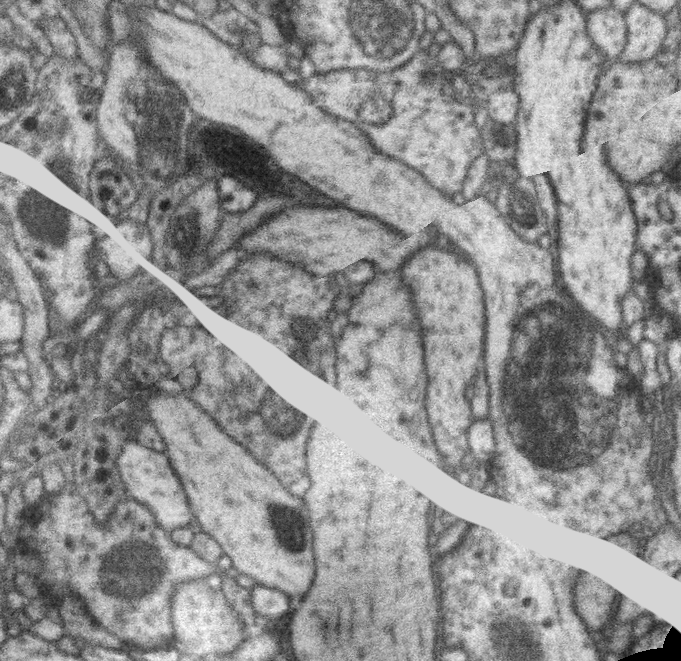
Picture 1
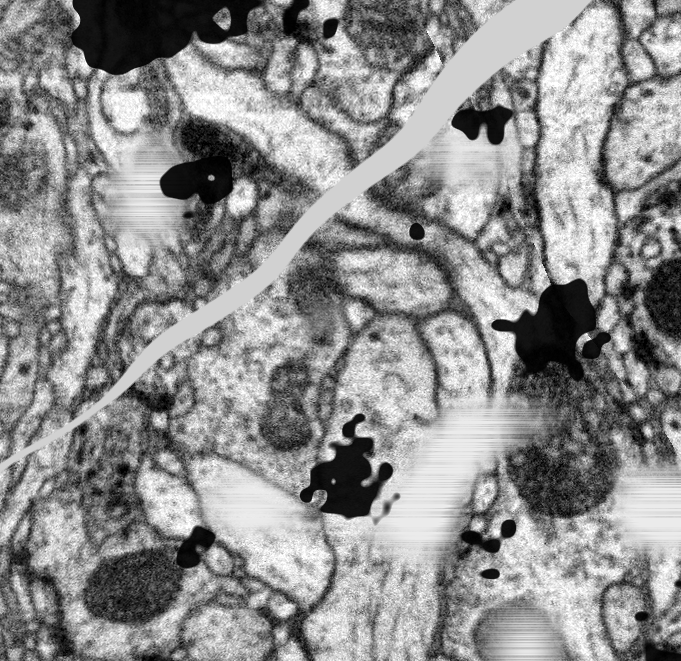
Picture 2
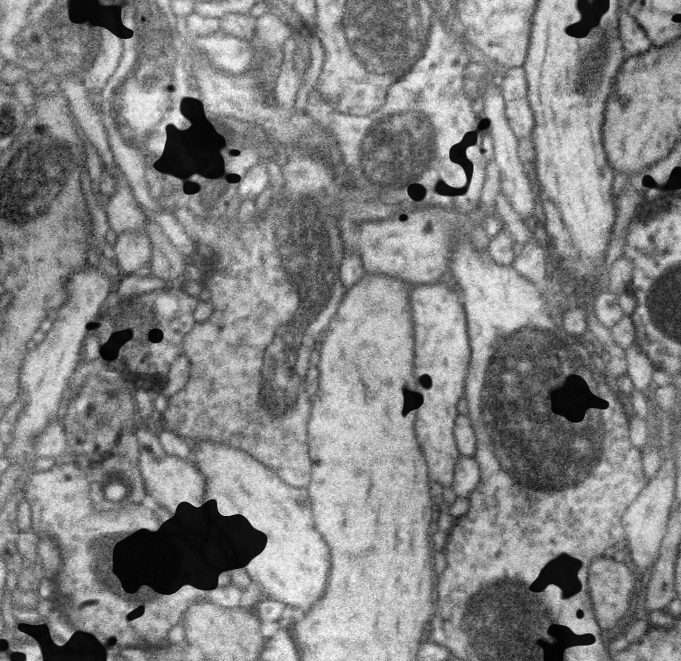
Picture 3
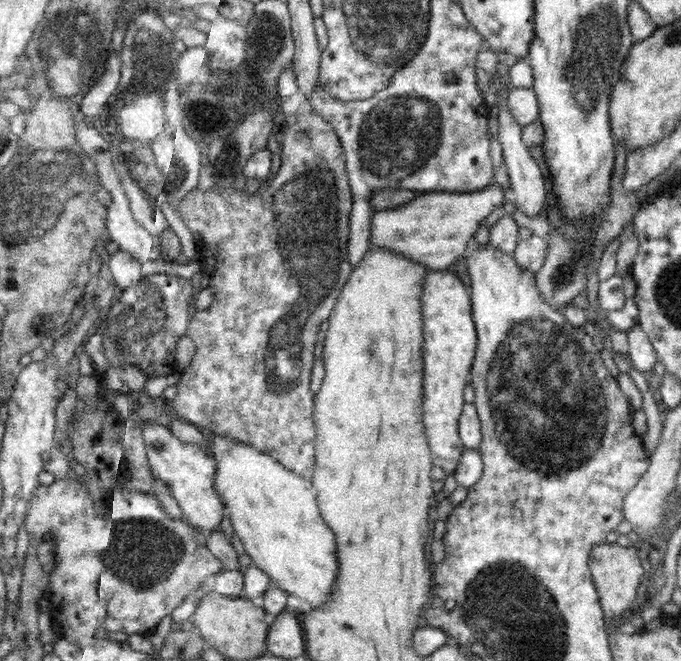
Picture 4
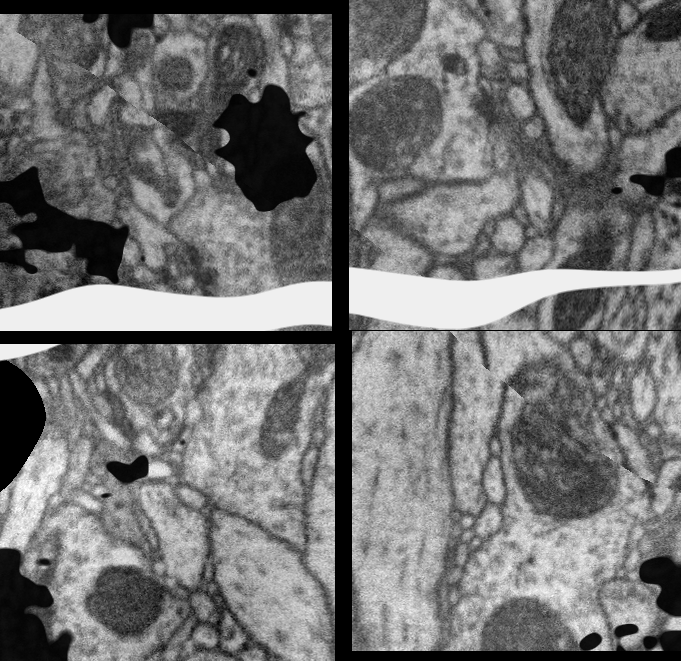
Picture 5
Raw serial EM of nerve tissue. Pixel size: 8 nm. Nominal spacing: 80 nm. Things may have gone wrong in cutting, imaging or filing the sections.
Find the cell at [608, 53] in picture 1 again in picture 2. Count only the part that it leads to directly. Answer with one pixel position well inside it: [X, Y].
[638, 65]

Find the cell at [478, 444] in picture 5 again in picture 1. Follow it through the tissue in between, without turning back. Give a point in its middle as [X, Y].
[448, 297]

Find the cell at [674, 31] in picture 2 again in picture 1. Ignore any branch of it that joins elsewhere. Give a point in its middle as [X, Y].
[645, 30]

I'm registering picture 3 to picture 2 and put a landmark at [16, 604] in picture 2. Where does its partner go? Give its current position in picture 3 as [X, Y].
[23, 571]

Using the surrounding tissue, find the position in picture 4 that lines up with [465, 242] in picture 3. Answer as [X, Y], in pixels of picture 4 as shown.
[468, 227]

